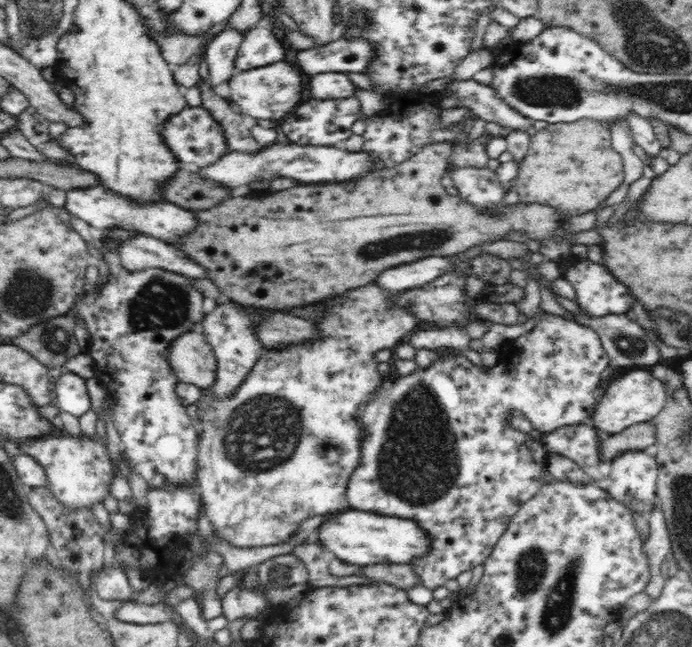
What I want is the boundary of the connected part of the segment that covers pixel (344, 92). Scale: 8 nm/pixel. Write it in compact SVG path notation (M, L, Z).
M322 72L310 75L308 82L308 98L334 100L355 96L358 86L350 80L346 73Z

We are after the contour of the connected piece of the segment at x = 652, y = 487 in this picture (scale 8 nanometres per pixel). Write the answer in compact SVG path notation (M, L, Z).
M628 450L606 468L610 487L605 490L631 512L648 513L658 499L659 467L644 450Z

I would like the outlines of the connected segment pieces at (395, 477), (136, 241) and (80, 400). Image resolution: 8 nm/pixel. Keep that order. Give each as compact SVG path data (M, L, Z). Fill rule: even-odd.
M544 312L535 327L520 335L517 339L506 342L499 351L498 362L495 366L482 371L476 365L470 363L463 355L457 357L445 357L438 359L429 367L418 369L411 375L401 376L393 374L384 377L378 386L379 390L373 393L369 402L364 402L358 410L357 422L363 430L363 441L361 448L361 464L355 469L355 472L348 480L348 488L346 496L348 496L348 504L352 509L362 510L364 512L372 512L390 517L400 517L410 519L420 526L421 530L428 534L431 542L428 554L412 560L410 565L416 571L416 576L420 577L422 585L430 590L434 590L440 586L444 586L448 580L460 576L462 572L468 572L472 568L476 568L478 564L484 564L488 556L492 554L494 546L498 540L506 533L509 522L524 502L528 502L534 496L537 490L540 490L542 484L541 475L546 471L548 453L545 450L542 440L536 440L534 436L530 437L524 432L520 432L517 428L514 430L512 424L509 426L506 421L509 418L511 410L518 410L532 423L533 429L540 431L542 434L553 432L564 426L580 425L584 423L584 419L593 417L594 413L594 396L596 389L600 384L600 376L602 372L608 368L610 359L602 346L599 334L592 330L590 326L584 326L575 320L566 320L564 317ZM508 358L518 358L518 364L512 366L512 360Z
M136 235L131 239L124 241L123 244L114 244L117 256L120 257L122 266L128 271L139 271L145 268L156 267L164 270L172 271L181 275L186 275L188 278L206 278L206 269L198 265L190 259L189 256L180 252L174 245L169 245L157 238L151 236Z
M64 371L53 384L53 401L57 402L61 412L72 418L79 418L92 409L86 379L70 372Z

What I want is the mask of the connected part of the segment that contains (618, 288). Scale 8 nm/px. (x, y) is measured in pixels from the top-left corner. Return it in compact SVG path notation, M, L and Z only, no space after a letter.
M587 258L578 260L574 266L564 270L561 278L568 280L577 294L578 307L585 310L590 317L603 317L608 314L626 314L632 310L634 297L624 283L618 281L604 265L589 261Z

